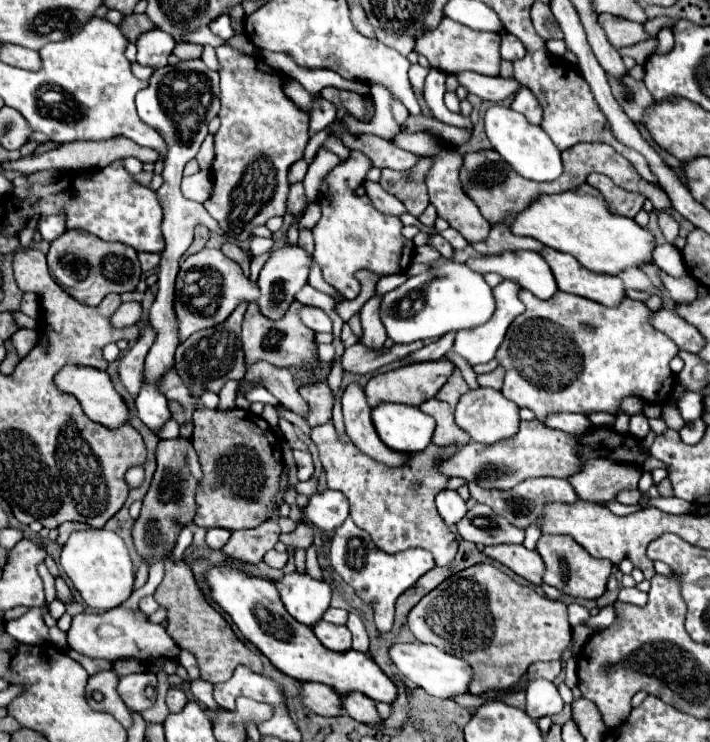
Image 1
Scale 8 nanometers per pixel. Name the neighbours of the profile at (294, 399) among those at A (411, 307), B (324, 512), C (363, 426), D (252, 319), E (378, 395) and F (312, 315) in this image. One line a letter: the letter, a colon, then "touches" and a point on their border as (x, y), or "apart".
A: apart
B: apart
C: apart
D: touches (269, 363)
E: apart
F: apart

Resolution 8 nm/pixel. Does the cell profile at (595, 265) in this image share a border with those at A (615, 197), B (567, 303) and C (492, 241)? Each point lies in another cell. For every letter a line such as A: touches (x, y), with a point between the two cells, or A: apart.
A: touches (606, 202)
B: apart
C: touches (526, 236)

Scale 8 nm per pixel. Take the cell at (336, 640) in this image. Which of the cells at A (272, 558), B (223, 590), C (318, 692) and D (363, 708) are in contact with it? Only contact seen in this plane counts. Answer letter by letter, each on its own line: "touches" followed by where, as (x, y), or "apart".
A: apart
B: touches (324, 645)
C: apart
D: apart

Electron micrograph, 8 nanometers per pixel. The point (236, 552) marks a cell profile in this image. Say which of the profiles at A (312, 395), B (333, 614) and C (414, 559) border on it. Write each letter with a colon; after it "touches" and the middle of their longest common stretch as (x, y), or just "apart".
A: apart
B: apart
C: apart

